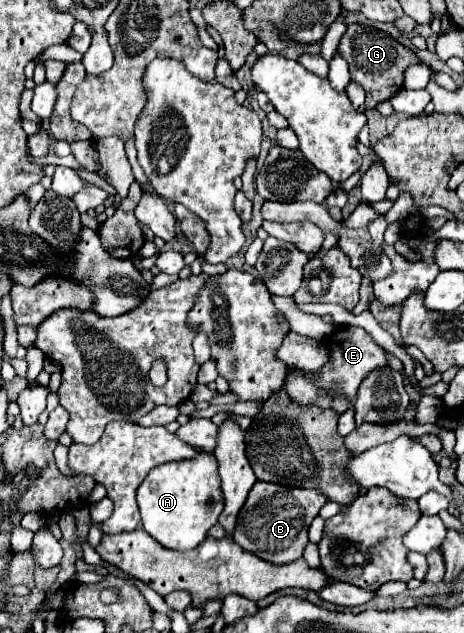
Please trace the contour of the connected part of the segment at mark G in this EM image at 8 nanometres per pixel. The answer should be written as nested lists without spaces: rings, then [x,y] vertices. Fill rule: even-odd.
[[[349,25],[347,33],[343,35],[343,39],[339,43],[339,53],[349,63],[351,81],[359,83],[365,89],[365,93],[367,93],[365,105],[369,109],[373,109],[381,101],[391,99],[403,87],[405,69],[419,63],[419,57],[415,55],[413,49],[401,45],[397,39],[393,39],[391,35],[387,35],[383,31],[363,27],[363,25]]]

